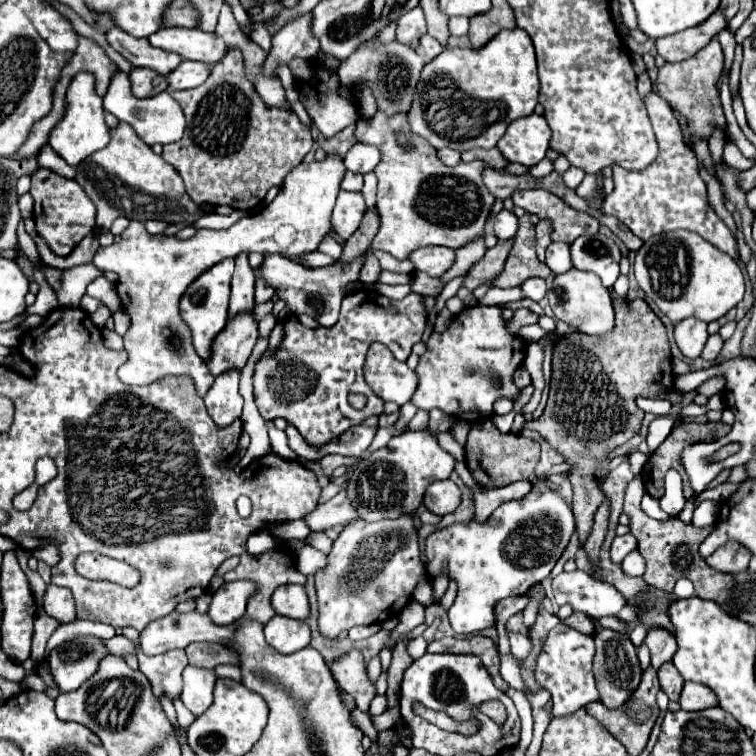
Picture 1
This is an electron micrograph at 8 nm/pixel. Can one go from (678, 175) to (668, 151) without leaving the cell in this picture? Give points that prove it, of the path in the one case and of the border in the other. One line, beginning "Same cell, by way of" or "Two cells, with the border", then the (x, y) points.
Same cell, by way of (671, 162)

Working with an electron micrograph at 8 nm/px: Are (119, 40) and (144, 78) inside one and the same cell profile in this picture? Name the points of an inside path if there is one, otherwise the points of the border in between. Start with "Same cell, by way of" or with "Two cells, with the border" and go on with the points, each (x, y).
Two cells, with the border (134, 68), (149, 68), (157, 71), (157, 73), (160, 73), (161, 75), (166, 76)

